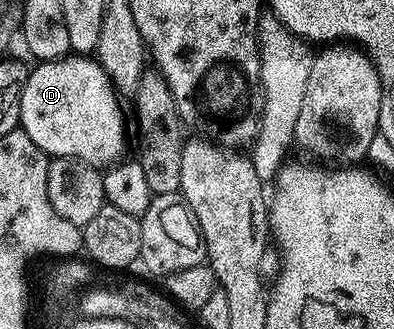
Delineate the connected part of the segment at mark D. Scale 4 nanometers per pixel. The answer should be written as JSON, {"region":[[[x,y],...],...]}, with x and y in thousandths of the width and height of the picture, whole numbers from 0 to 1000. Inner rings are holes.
{"region":[[[175,164],[152,182],[94,191],[89,204],[71,222],[66,274],[56,274],[51,350],[51,386],[76,407],[76,432],[86,432],[86,444],[104,450],[124,480],[175,474],[246,505],[297,495],[317,471],[315,340],[305,331],[307,295],[254,185],[223,164]]]}

